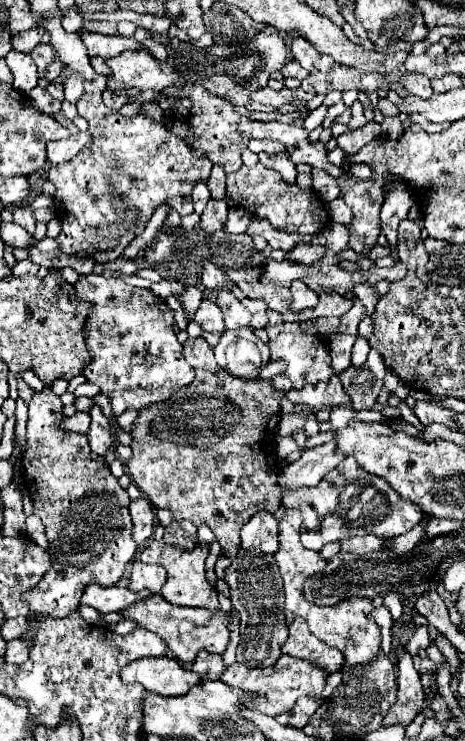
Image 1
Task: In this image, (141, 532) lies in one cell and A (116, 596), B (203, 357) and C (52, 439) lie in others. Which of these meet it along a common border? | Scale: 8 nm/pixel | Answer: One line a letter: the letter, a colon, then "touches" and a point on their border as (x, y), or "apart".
A: apart
B: touches (149, 500)
C: touches (132, 526)

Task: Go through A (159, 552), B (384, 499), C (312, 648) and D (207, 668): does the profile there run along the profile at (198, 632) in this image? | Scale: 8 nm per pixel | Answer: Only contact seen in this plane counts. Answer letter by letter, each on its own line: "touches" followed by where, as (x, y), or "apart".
A: touches (186, 605)
B: apart
C: apart
D: touches (208, 651)

